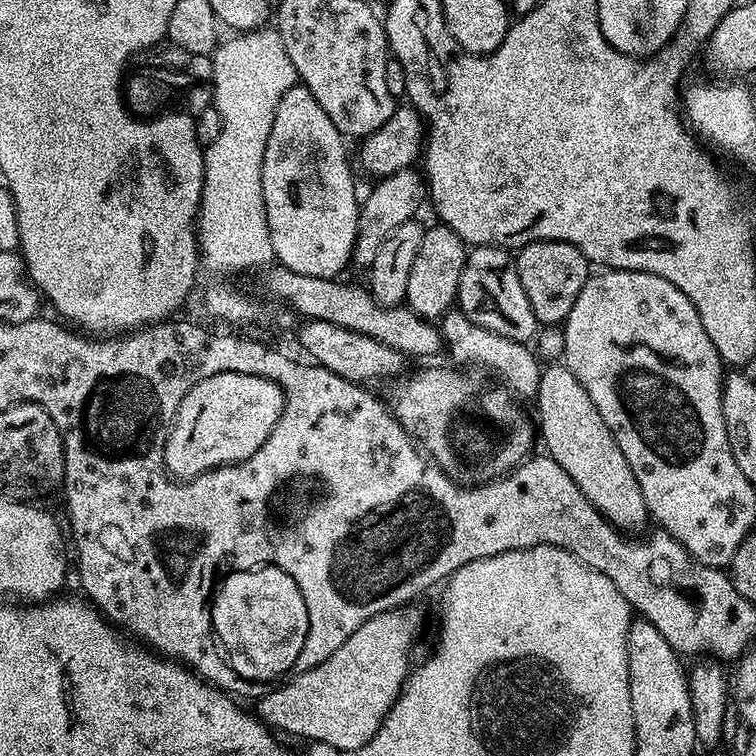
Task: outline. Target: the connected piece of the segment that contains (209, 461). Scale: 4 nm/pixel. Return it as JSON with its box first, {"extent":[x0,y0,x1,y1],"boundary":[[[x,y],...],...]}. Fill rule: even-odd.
{"extent":[164,372,284,481],"boundary":[[[237,372],[214,374],[182,398],[182,406],[168,429],[164,467],[173,477],[185,481],[211,468],[240,464],[266,442],[283,409],[284,391],[273,380]]]}

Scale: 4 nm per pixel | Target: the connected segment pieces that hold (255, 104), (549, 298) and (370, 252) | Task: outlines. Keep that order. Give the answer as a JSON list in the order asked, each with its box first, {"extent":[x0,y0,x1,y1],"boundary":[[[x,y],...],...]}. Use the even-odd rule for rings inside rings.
[{"extent":[198,30,298,276],"boundary":[[[255,30],[241,31],[233,35],[233,40],[226,39],[216,48],[212,61],[212,98],[214,107],[218,114],[222,114],[222,134],[218,134],[218,139],[213,144],[204,148],[204,189],[200,199],[200,210],[198,213],[198,251],[203,267],[209,268],[216,276],[232,276],[235,272],[244,272],[247,268],[260,268],[273,263],[272,243],[270,242],[270,226],[266,222],[266,206],[262,198],[262,158],[266,154],[266,142],[270,138],[270,126],[274,126],[274,114],[278,110],[278,102],[282,102],[282,96],[291,88],[297,87],[298,77],[294,70],[294,62],[290,62],[290,54],[286,54],[286,46],[282,46],[280,33],[275,30]]]},{"extent":[514,240,590,326],"boundary":[[[536,240],[525,244],[514,256],[518,278],[522,278],[522,290],[526,290],[526,298],[530,298],[530,310],[534,310],[534,318],[540,326],[560,326],[564,319],[574,310],[574,302],[578,294],[582,294],[582,286],[586,286],[590,275],[590,261],[570,242],[561,240]]]},{"extent":[351,167,428,270],"boundary":[[[415,167],[398,170],[394,174],[377,179],[373,184],[376,185],[369,190],[368,197],[363,197],[360,206],[358,234],[352,251],[351,263],[357,264],[361,270],[371,268],[374,258],[378,254],[378,250],[382,250],[386,238],[390,238],[390,234],[394,234],[394,230],[398,230],[398,226],[413,219],[417,215],[416,211],[426,204],[428,196],[425,177]]]}]

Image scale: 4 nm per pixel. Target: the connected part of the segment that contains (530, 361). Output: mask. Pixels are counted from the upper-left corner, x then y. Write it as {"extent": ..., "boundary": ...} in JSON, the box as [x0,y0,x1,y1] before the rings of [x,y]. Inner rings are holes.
{"extent":[438,310,542,397],"boundary":[[[453,310],[447,312],[445,316],[441,316],[438,321],[438,327],[446,352],[448,348],[449,354],[457,360],[453,360],[457,365],[472,366],[468,364],[477,364],[480,368],[489,368],[490,371],[497,372],[501,376],[499,379],[517,397],[535,397],[540,385],[542,364],[538,359],[537,353],[533,349],[532,353],[525,341],[511,340],[502,334],[494,334],[494,330],[486,330],[486,326],[478,326],[478,322],[470,322],[470,318],[459,310]]]}

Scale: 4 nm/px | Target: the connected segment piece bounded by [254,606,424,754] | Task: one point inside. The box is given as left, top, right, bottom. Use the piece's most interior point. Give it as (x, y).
(342, 702)

